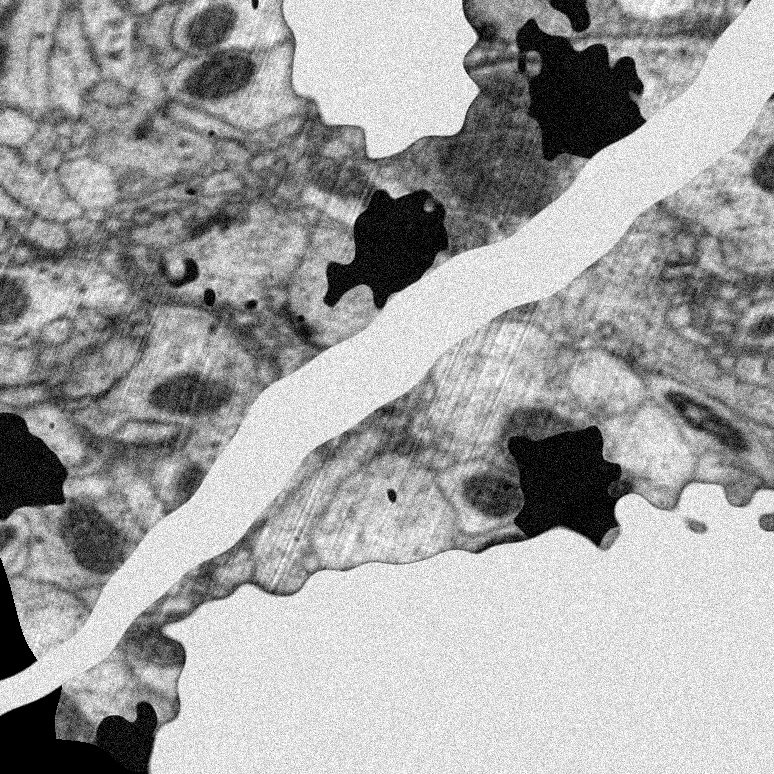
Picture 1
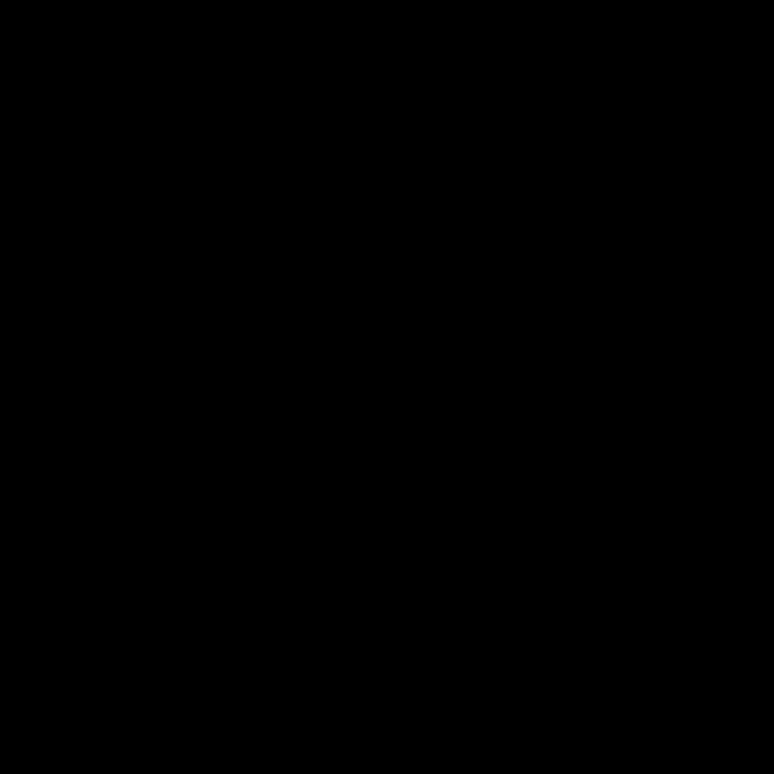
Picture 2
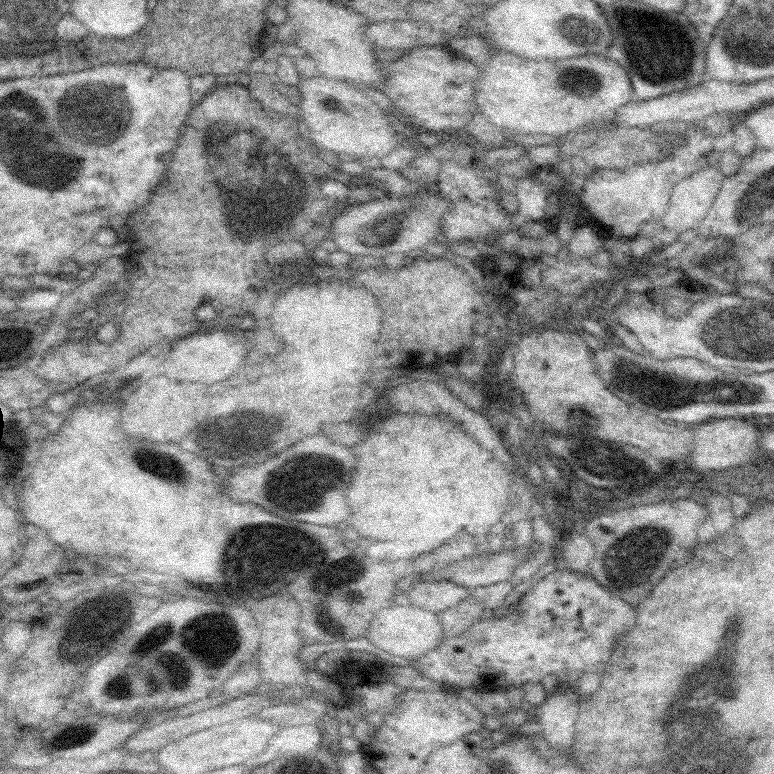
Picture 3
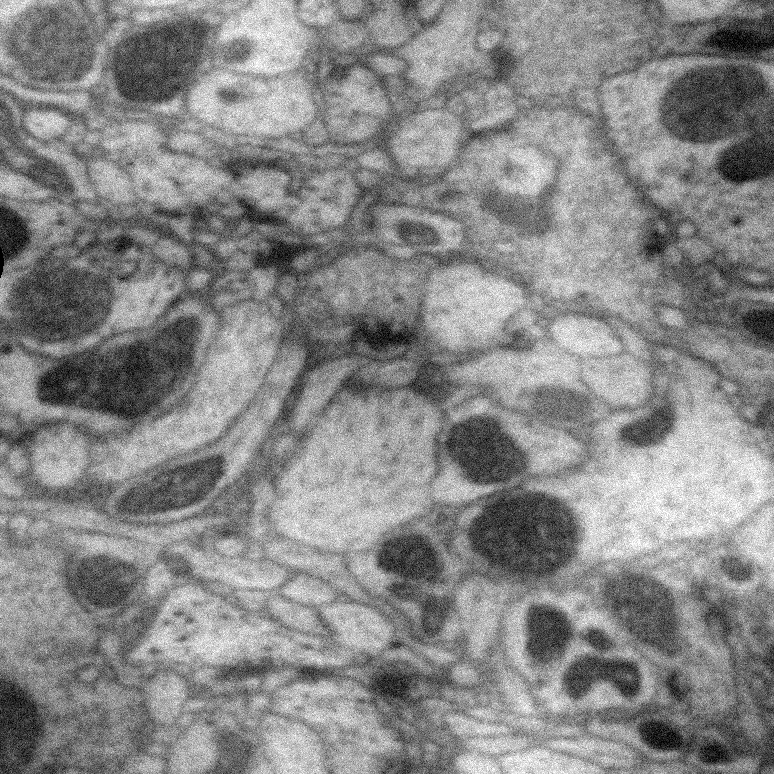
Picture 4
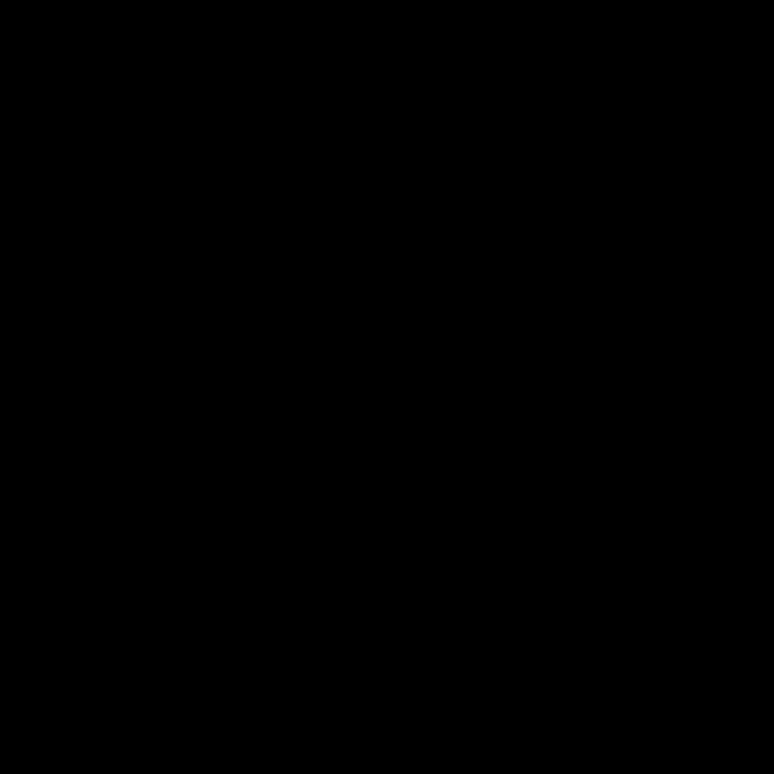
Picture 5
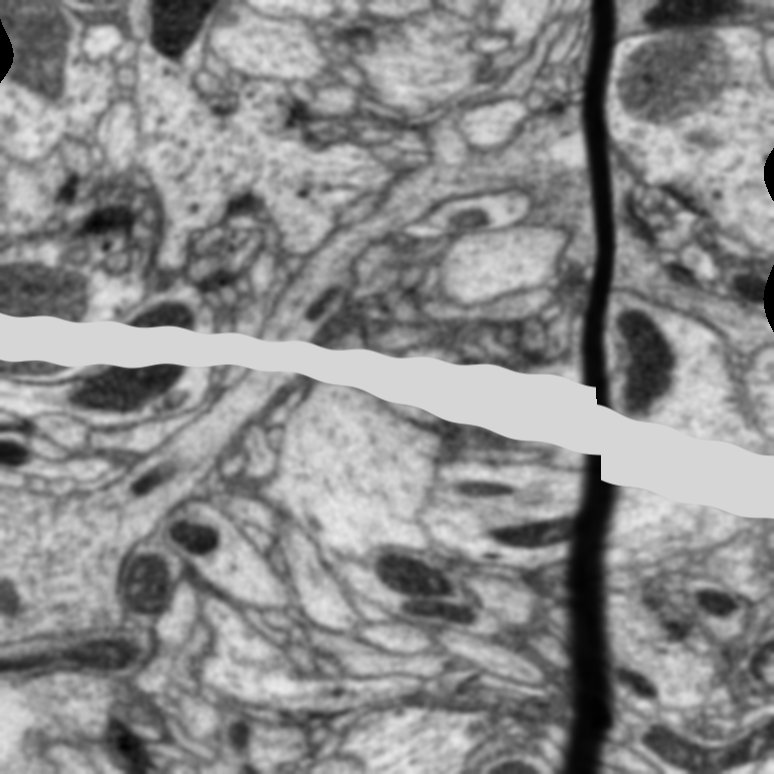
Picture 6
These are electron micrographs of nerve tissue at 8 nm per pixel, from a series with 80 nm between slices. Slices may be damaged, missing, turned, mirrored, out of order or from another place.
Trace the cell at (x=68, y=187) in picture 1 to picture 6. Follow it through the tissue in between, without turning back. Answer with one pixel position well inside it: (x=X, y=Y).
(x=119, y=126)

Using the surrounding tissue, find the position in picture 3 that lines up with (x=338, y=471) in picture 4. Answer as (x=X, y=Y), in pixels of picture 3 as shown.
(x=445, y=466)

